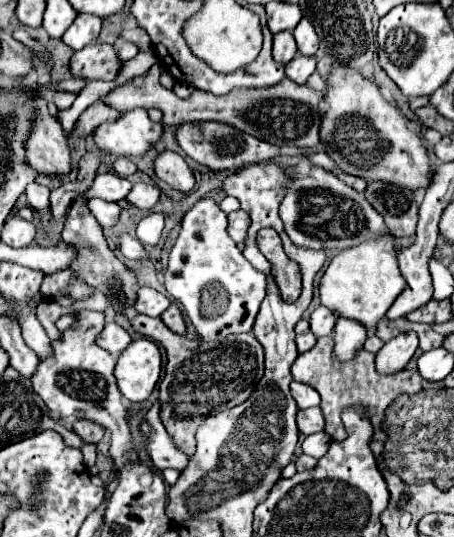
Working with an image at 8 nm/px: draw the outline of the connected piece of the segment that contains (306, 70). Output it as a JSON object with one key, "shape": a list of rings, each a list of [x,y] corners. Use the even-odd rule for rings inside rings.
{"shape":[[[295,56],[289,64],[285,64],[285,76],[297,84],[305,84],[307,78],[313,74],[317,60],[307,56]]]}

